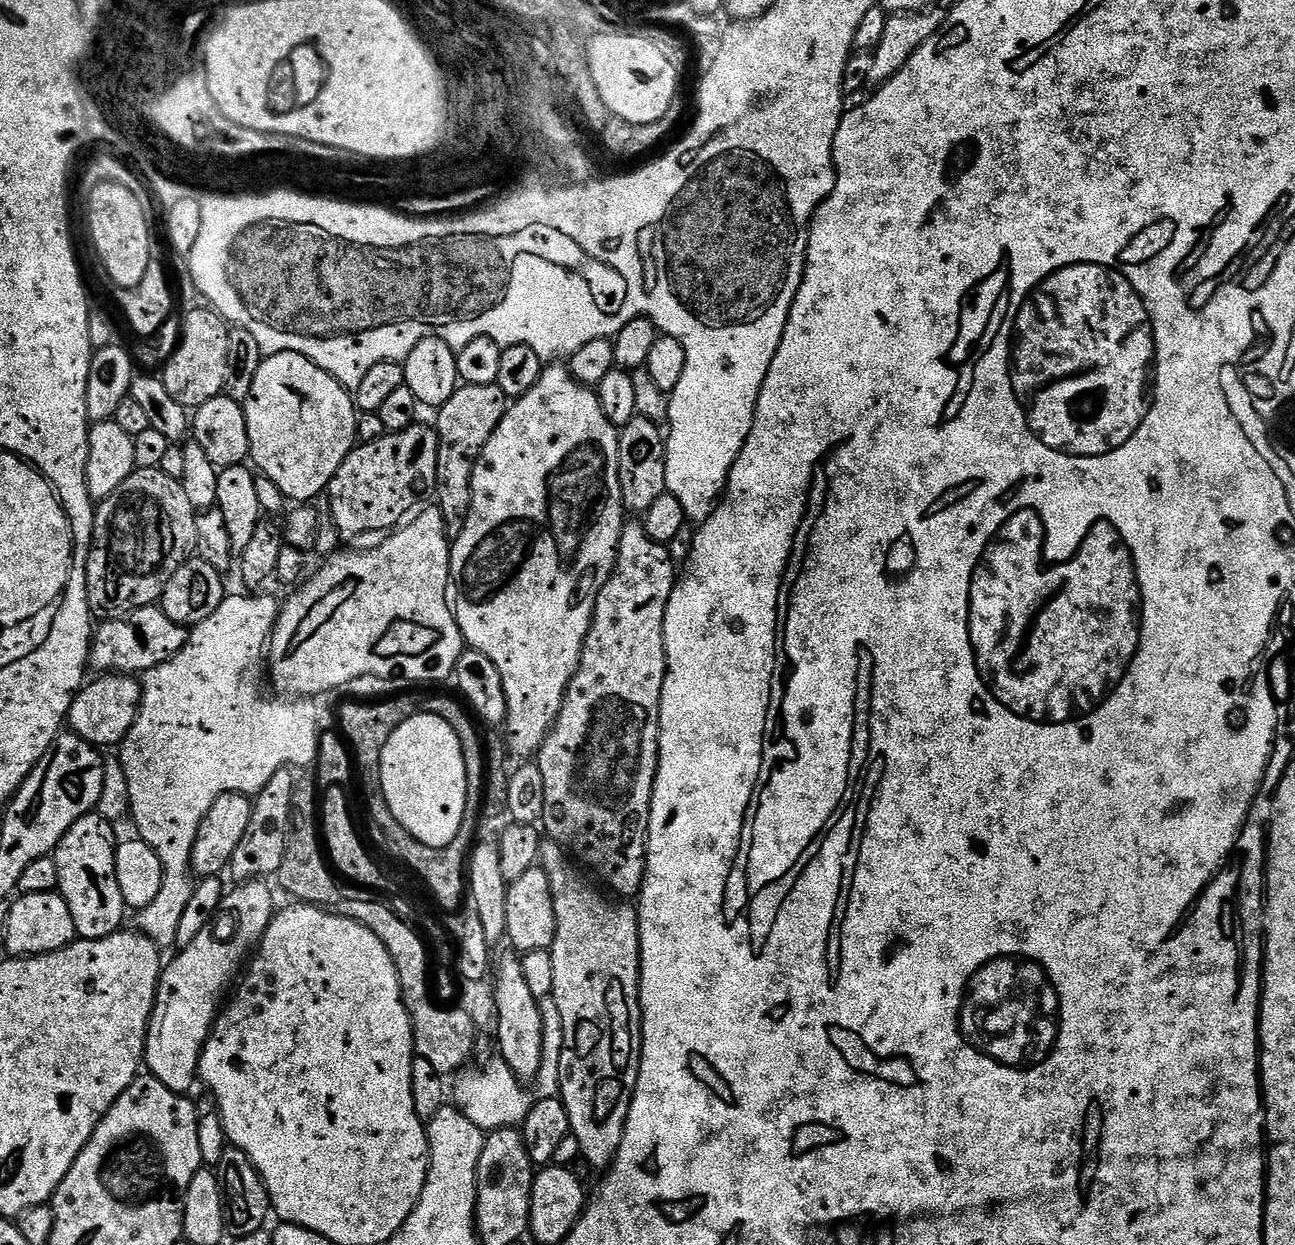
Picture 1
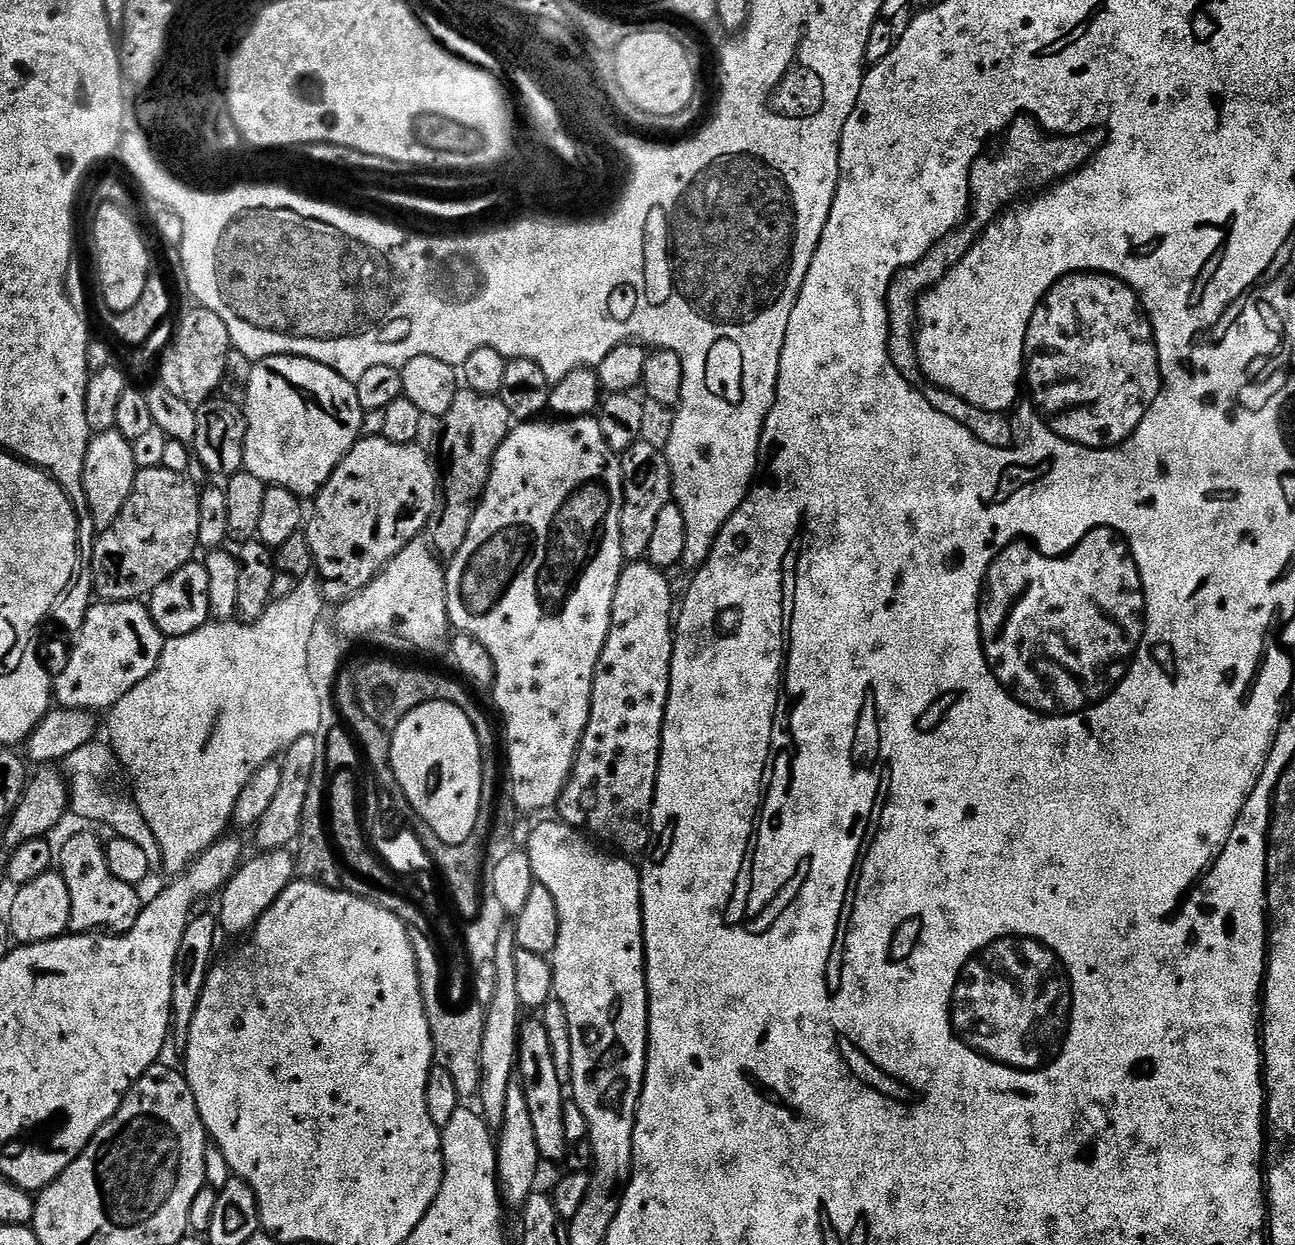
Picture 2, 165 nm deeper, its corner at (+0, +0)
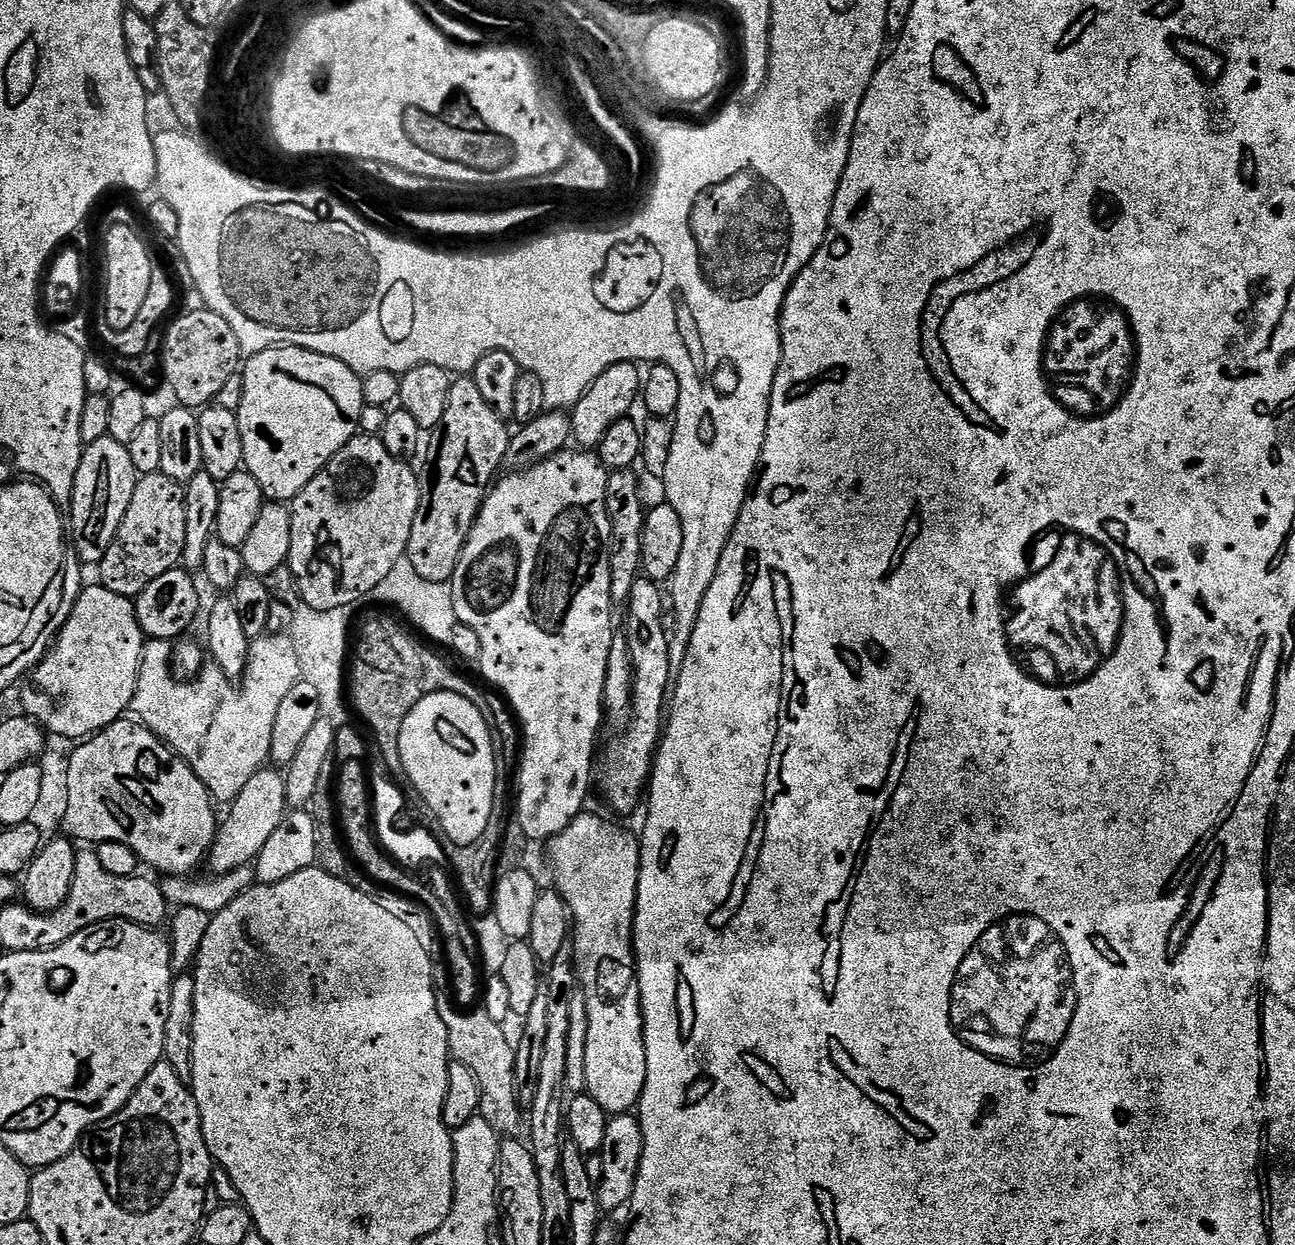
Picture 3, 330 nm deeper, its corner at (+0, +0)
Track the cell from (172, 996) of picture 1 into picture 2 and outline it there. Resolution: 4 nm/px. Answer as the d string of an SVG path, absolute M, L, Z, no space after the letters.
M279 848L273 852L257 851L256 857L245 859L232 879L224 885L218 911L218 924L228 932L251 933L256 924L274 906L274 902L297 879L296 857L291 851Z

